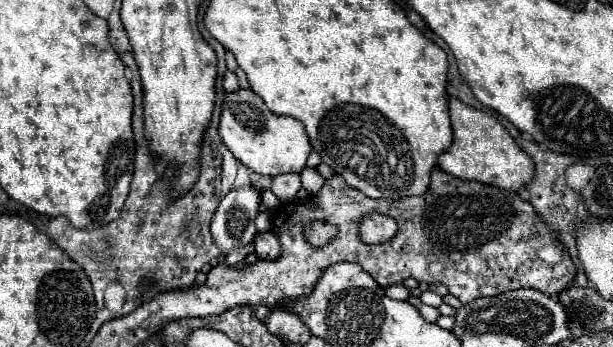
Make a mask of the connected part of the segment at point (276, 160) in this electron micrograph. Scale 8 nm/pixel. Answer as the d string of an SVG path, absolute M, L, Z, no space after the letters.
M237 89L233 93L227 93L221 107L219 137L227 145L227 149L251 171L273 177L281 173L301 171L305 167L311 145L303 123L293 117L271 113L263 99L251 89Z

